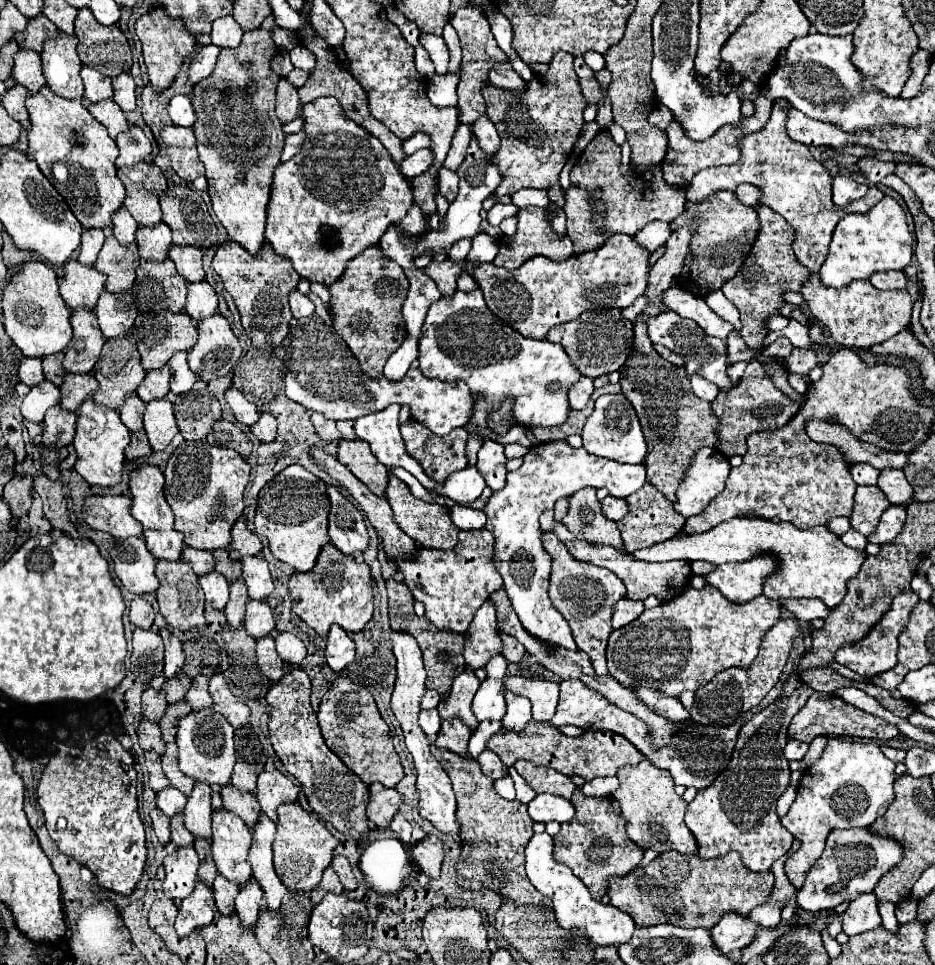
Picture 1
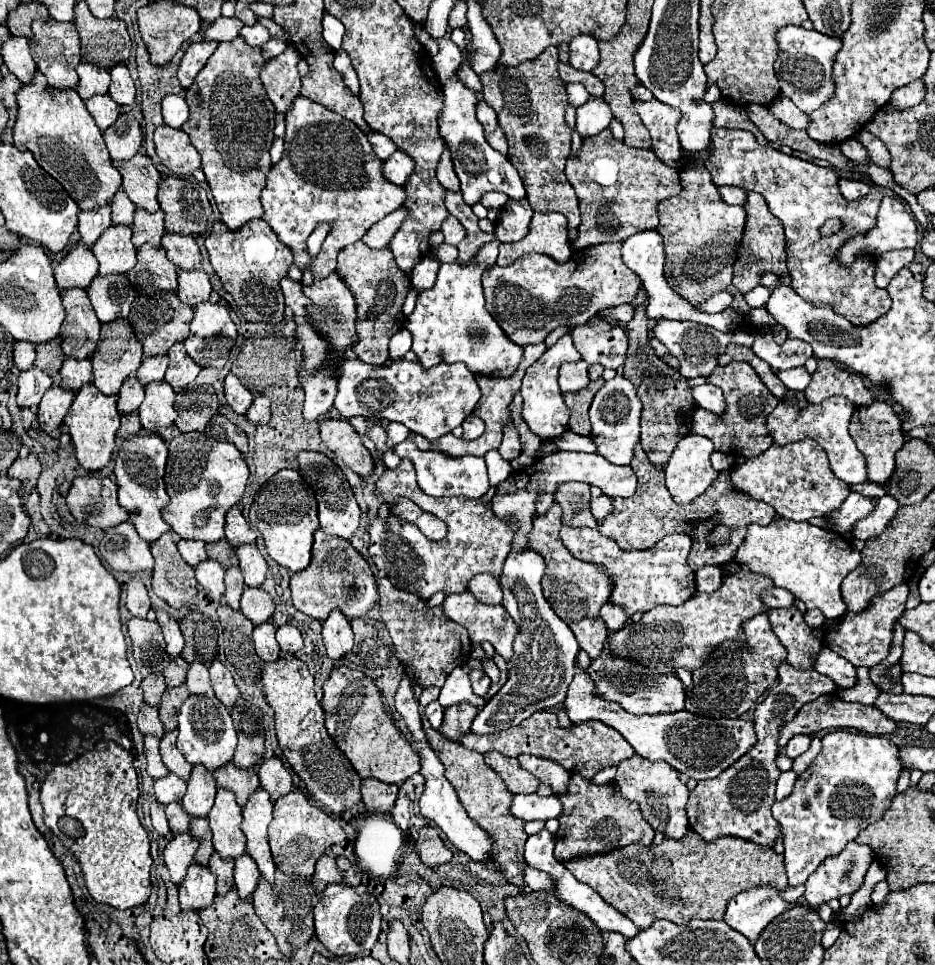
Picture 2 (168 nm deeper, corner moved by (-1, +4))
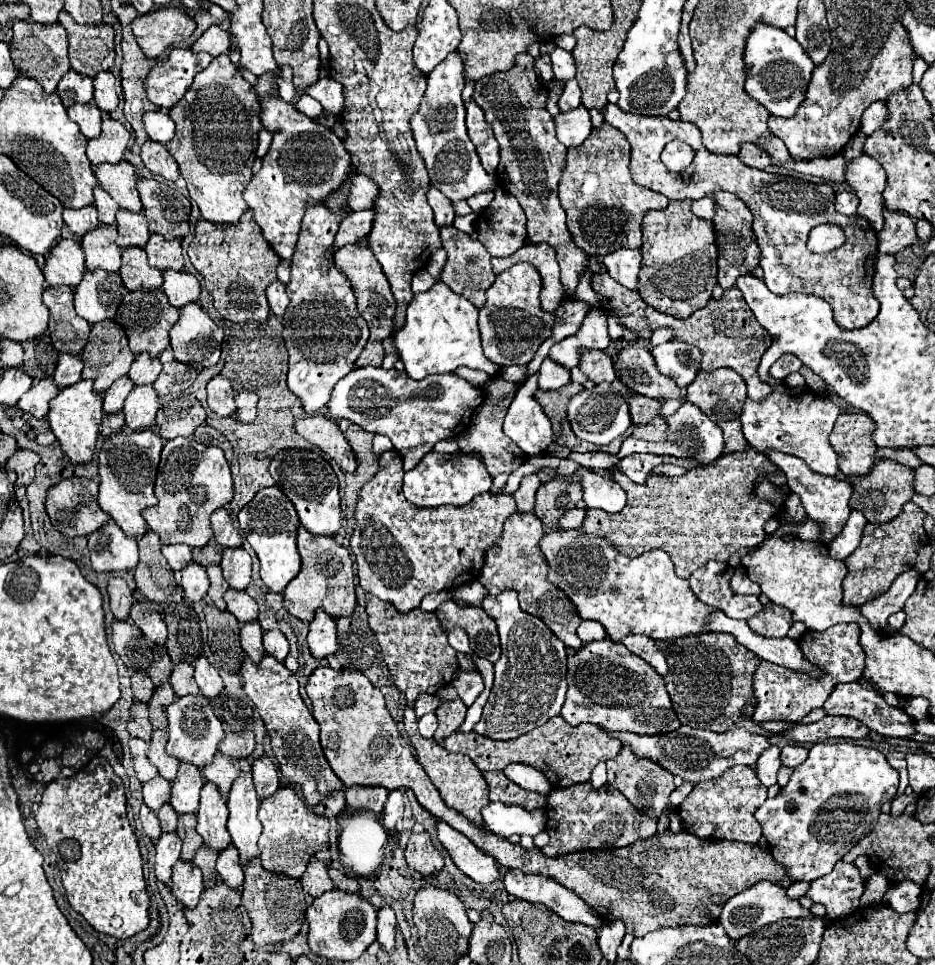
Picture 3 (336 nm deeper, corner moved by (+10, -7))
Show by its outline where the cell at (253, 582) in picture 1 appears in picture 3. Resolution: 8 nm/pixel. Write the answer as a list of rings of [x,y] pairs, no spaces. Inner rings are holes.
[[[243,547],[225,549],[221,569],[225,581],[233,589],[245,589],[251,581],[251,555]]]

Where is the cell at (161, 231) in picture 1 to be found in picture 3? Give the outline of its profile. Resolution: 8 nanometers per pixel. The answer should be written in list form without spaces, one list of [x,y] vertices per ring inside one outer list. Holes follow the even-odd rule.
[[[119,209],[117,229],[119,229],[117,243],[121,249],[145,247],[145,243],[149,239],[149,229],[147,229],[147,221],[145,221],[143,213],[131,213],[131,211]]]

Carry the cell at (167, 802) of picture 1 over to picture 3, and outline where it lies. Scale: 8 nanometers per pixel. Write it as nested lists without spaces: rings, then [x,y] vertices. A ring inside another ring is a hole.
[[[161,775],[143,783],[143,801],[153,811],[157,811],[163,803],[169,801],[169,793],[171,793],[171,783]]]

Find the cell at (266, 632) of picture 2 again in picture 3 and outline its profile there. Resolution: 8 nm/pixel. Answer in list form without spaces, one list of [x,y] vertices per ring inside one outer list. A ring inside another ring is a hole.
[[[259,621],[245,623],[241,627],[241,647],[255,663],[259,663],[259,659],[263,659],[263,655],[265,655],[261,637],[263,637],[263,629],[261,629]]]

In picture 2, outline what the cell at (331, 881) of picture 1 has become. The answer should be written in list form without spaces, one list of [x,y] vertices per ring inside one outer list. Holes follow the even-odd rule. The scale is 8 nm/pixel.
[[[322,856],[316,864],[316,874],[312,876],[312,886],[316,892],[324,892],[324,888],[332,882],[342,882],[342,872],[336,868],[336,860],[330,856]]]

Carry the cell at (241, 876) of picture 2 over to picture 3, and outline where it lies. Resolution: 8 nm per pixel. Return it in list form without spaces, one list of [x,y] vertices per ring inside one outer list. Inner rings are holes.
[[[231,845],[225,851],[219,853],[217,873],[233,889],[239,889],[243,885],[243,867],[241,867],[241,861],[239,861],[239,853]]]

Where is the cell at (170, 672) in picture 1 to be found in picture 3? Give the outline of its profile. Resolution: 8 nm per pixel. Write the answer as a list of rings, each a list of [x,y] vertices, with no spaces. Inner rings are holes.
[[[135,601],[131,607],[129,617],[133,619],[133,623],[141,629],[141,633],[145,637],[149,637],[153,643],[165,645],[167,639],[167,627],[163,621],[163,615],[157,613],[149,601]]]

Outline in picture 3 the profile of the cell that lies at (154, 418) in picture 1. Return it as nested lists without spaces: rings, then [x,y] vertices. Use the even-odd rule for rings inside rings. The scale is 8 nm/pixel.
[[[137,385],[133,391],[127,395],[125,405],[123,405],[123,415],[125,415],[125,425],[131,431],[147,429],[155,423],[155,413],[159,409],[159,399],[153,389],[153,385]]]

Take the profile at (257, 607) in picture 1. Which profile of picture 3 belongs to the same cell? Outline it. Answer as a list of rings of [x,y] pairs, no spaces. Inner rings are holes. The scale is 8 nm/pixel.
[[[227,589],[227,591],[225,591],[225,603],[227,603],[227,609],[237,617],[239,623],[255,621],[257,615],[259,615],[259,607],[257,607],[257,603],[247,595],[247,591]]]

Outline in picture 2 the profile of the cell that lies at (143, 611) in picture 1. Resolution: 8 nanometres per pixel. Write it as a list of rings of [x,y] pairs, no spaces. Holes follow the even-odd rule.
[[[132,578],[128,582],[128,590],[126,590],[126,608],[136,616],[136,618],[146,618],[146,614],[150,612],[150,598],[148,592],[142,584],[140,578]]]

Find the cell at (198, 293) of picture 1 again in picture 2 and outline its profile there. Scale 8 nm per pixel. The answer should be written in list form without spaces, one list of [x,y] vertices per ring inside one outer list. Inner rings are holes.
[[[178,270],[178,298],[190,308],[210,300],[210,280],[204,270]]]

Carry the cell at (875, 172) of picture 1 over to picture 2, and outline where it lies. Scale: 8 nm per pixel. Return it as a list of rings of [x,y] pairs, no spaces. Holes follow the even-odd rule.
[[[848,138],[848,140],[844,140],[844,142],[840,144],[840,148],[842,148],[844,156],[848,156],[850,160],[854,160],[854,162],[858,162],[858,164],[868,164],[868,162],[870,162],[870,158],[868,158],[868,150],[866,150],[856,138]]]

